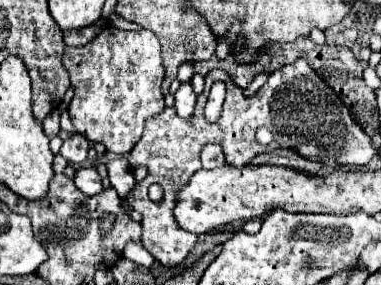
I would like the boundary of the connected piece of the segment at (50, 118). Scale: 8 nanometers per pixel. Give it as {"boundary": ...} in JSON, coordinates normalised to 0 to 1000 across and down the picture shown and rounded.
{"boundary":[[[150,382],[134,389],[134,404],[123,404],[123,411],[113,418],[113,453],[118,453],[118,467],[123,467],[129,488],[155,467],[160,446],[155,446],[155,389],[150,389]]]}

